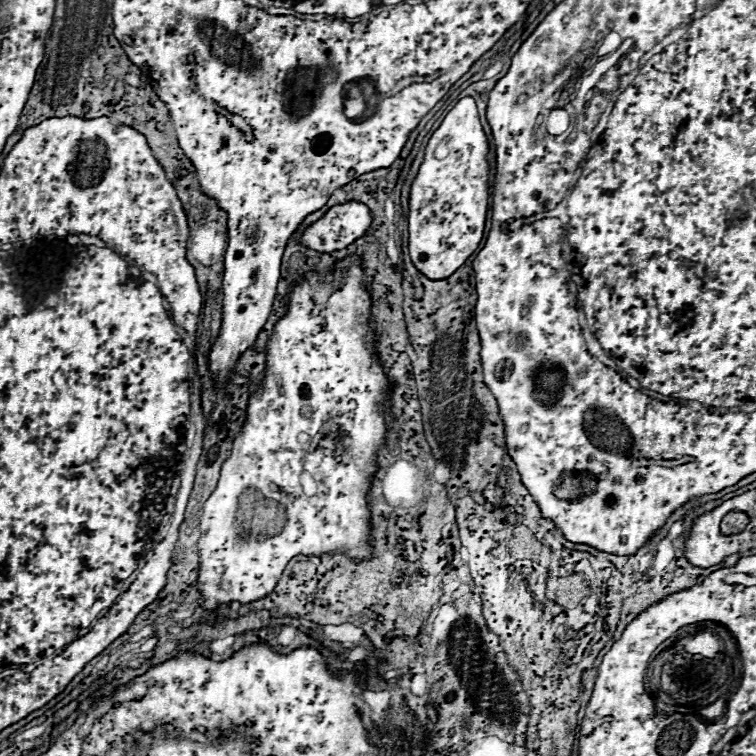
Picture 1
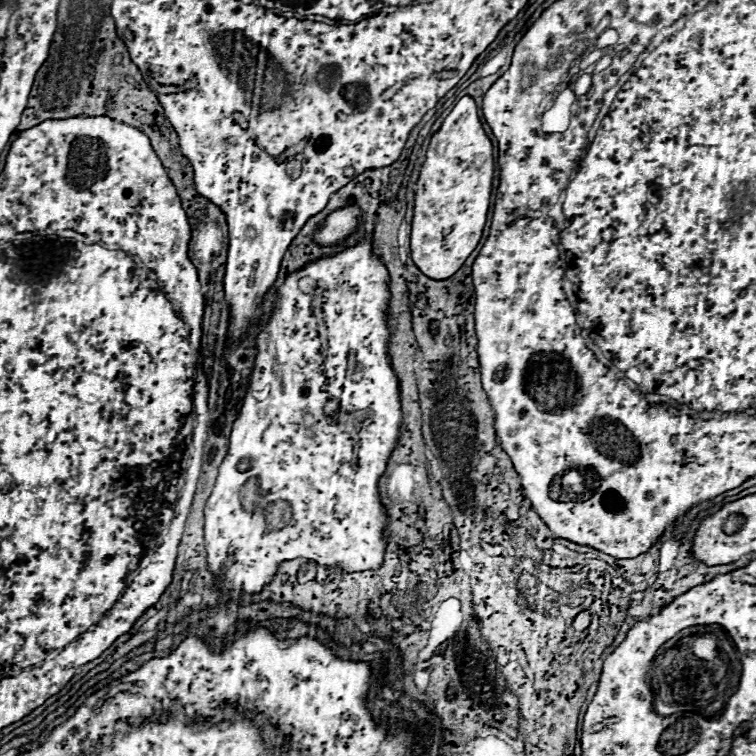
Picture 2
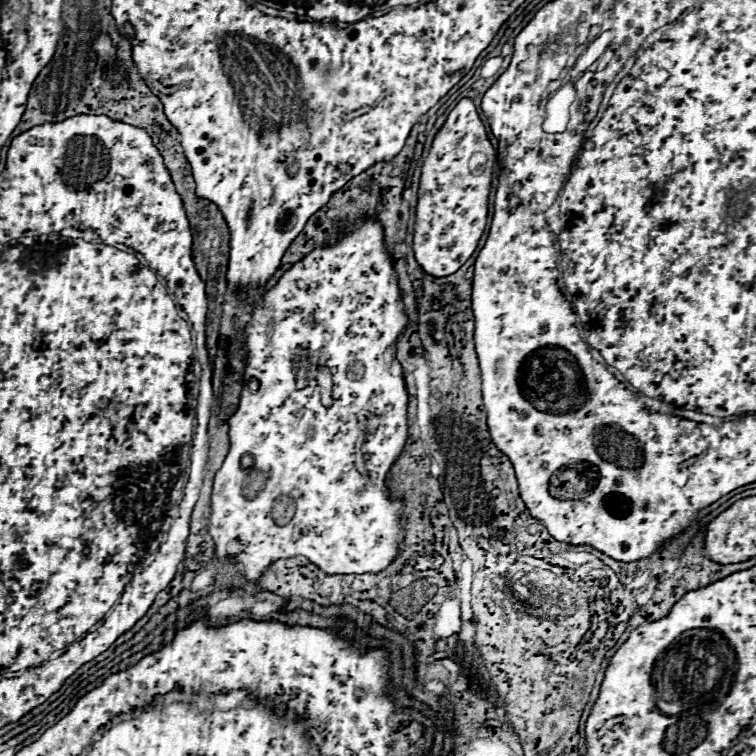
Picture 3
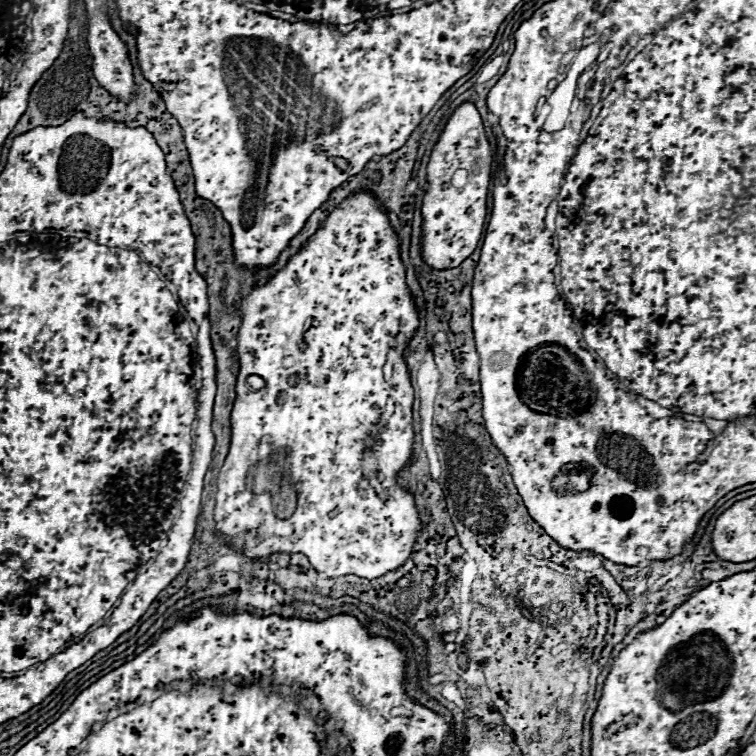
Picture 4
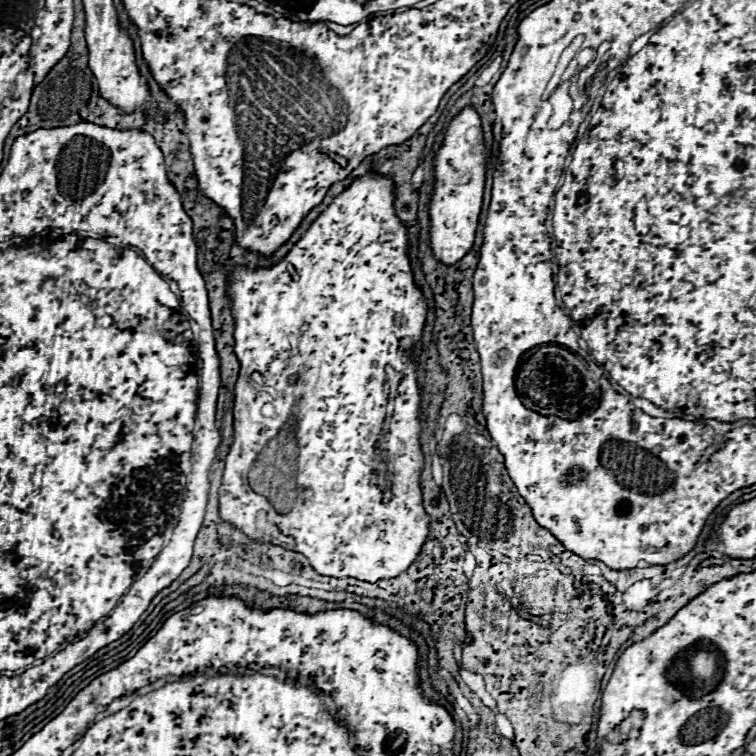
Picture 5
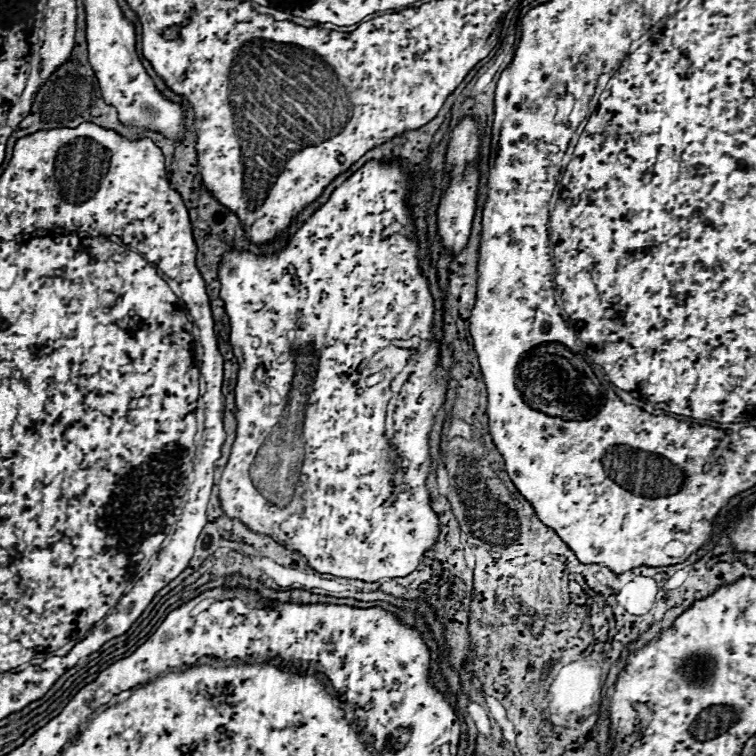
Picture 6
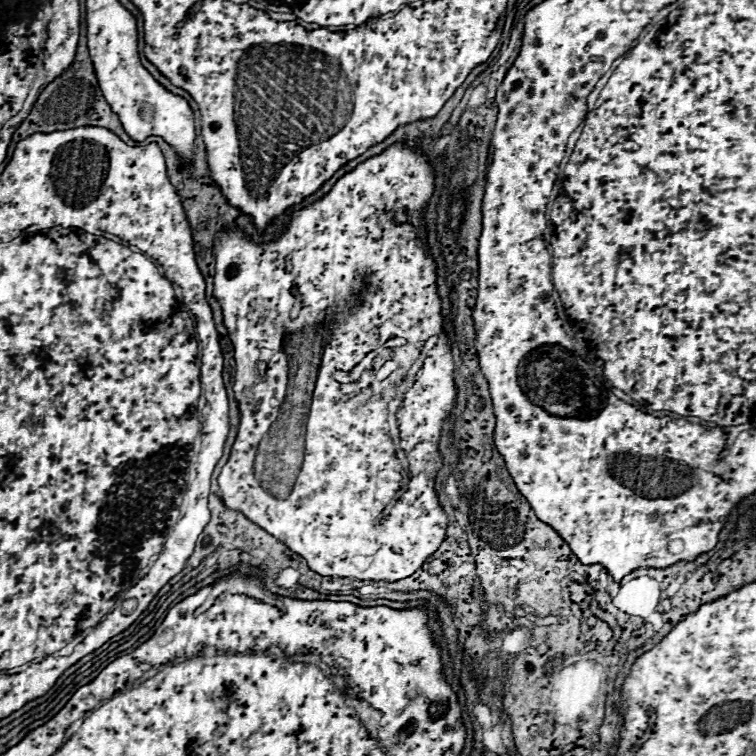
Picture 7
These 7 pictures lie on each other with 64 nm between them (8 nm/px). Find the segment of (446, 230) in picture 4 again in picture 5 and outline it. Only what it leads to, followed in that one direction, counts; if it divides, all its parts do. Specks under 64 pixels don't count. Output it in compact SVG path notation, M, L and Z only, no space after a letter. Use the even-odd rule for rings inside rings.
M464 108L448 126L444 146L436 154L436 188L430 208L430 244L432 254L436 260L444 264L454 264L468 254L474 242L478 216L482 212L482 198L484 198L484 136L480 126L480 116L474 108Z

